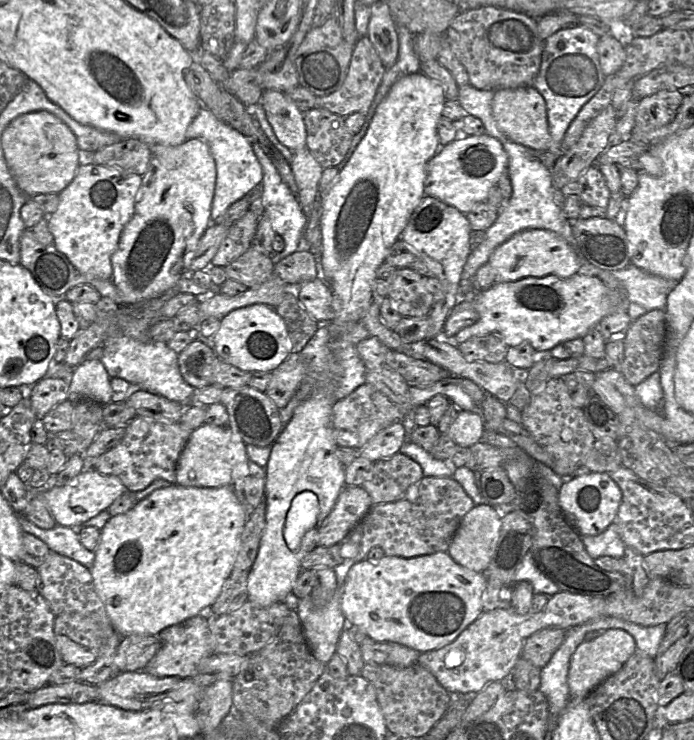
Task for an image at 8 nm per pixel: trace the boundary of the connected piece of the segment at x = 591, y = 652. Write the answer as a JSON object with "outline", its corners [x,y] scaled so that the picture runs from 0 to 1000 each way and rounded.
{"outline":[[[876,850],[850,866],[840,866],[823,888],[818,928],[826,947],[837,947],[879,912],[892,907],[916,878],[914,862],[896,850]]]}

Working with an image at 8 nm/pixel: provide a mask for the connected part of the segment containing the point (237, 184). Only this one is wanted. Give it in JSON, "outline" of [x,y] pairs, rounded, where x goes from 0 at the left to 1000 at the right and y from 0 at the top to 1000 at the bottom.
{"outline":[[[291,143],[268,177],[268,186],[294,191],[303,200],[311,226],[311,247],[304,277],[304,300],[317,293],[336,274],[349,269],[379,242],[378,227],[356,185],[311,159]]]}

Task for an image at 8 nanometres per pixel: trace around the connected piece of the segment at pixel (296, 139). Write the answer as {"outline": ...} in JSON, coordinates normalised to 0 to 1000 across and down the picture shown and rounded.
{"outline":[[[380,122],[376,142],[399,188],[421,205],[441,200],[437,153],[401,122]]]}

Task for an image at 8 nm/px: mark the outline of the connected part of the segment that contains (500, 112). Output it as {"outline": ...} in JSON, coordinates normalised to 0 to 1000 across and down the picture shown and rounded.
{"outline":[[[749,118],[745,120],[713,122],[709,151],[719,176],[736,191],[772,204],[784,205],[795,200],[785,135],[771,119]]]}

